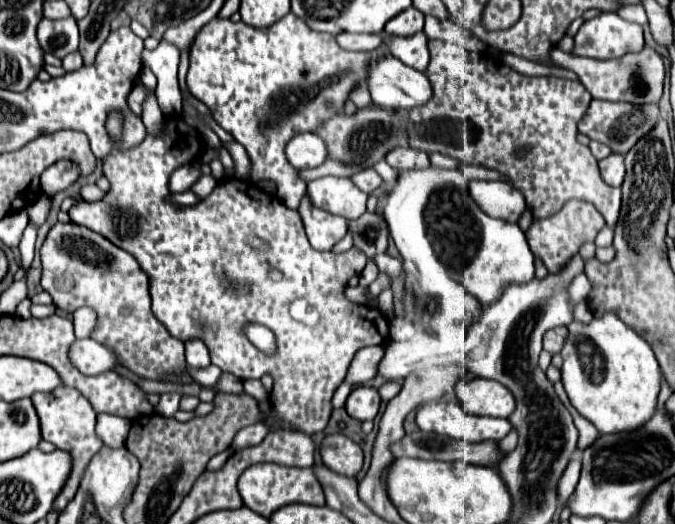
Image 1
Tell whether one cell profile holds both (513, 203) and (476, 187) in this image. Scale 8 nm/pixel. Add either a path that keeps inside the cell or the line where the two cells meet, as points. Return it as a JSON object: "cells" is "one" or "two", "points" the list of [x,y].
{"cells":"one","points":[[494,196]]}

